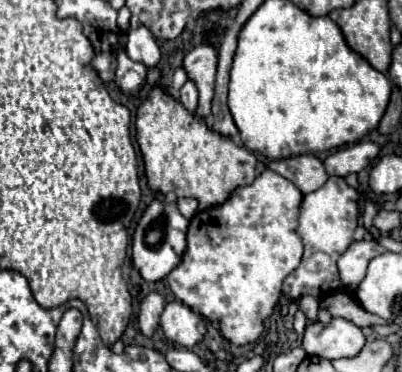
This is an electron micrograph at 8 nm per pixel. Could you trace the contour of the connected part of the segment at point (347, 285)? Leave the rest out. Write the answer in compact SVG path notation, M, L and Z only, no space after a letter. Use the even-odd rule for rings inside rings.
M363 239L363 241L353 241L349 249L339 257L339 275L343 289L347 293L355 293L357 285L363 281L367 265L373 257L381 255L385 247L381 247L375 239Z

